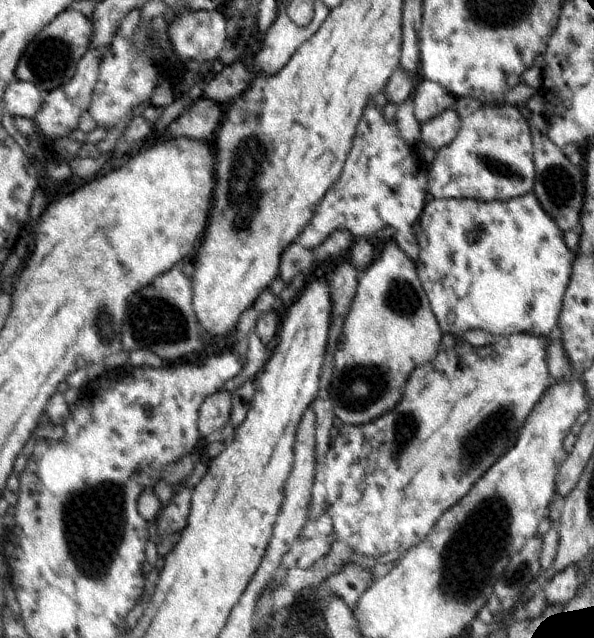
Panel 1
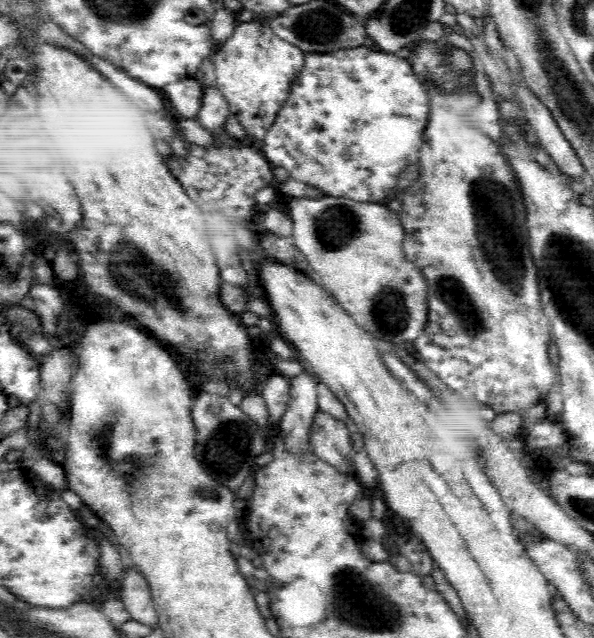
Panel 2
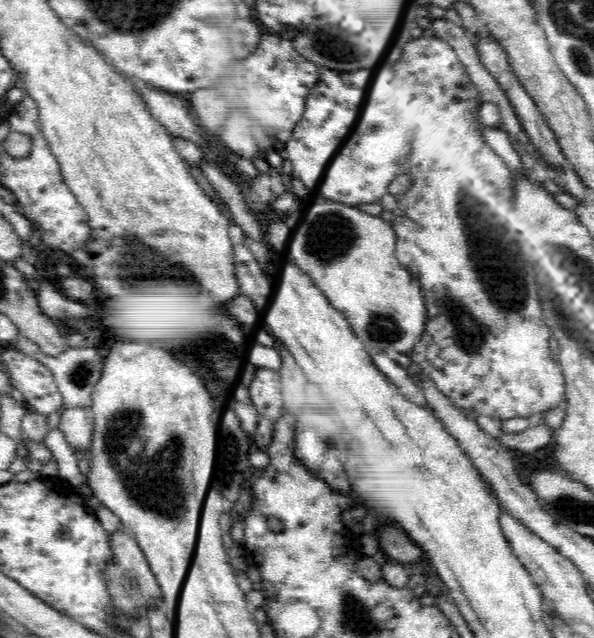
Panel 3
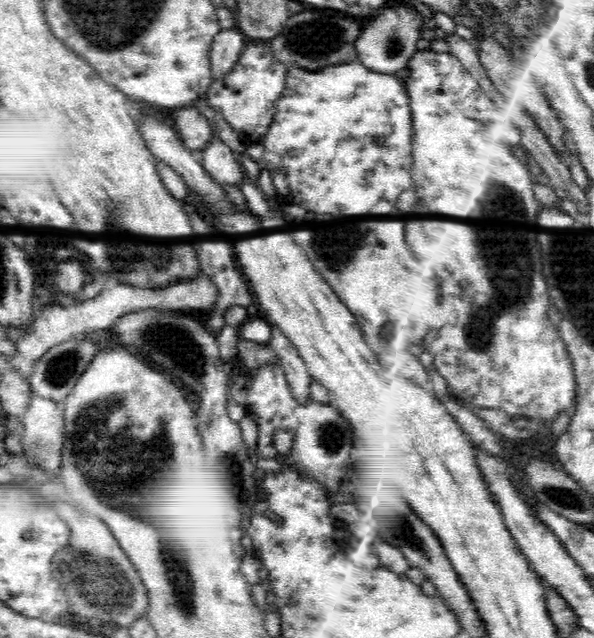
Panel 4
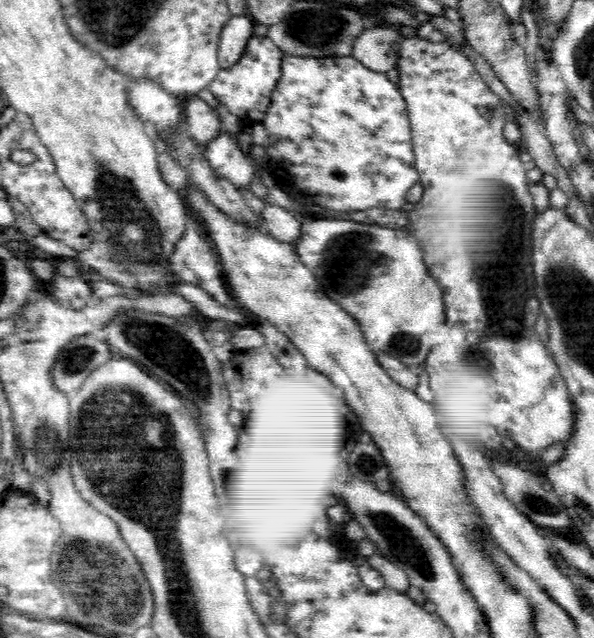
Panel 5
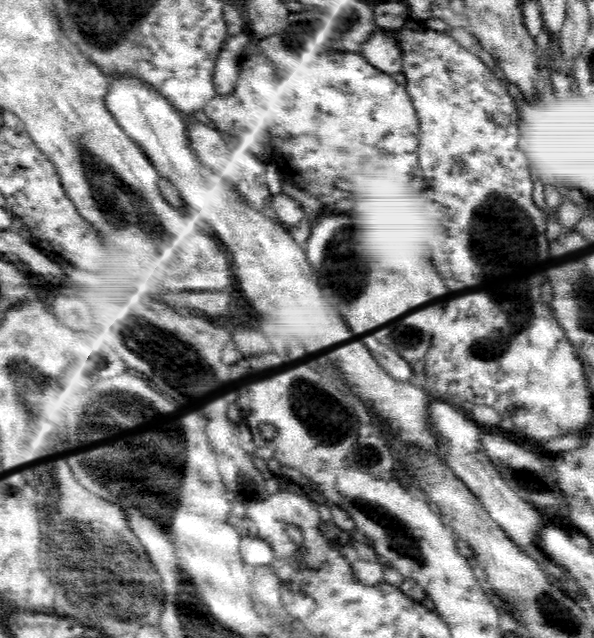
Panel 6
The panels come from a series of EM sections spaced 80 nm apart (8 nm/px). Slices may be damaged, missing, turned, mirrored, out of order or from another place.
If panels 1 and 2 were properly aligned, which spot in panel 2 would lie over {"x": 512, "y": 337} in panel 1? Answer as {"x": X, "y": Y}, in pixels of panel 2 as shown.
{"x": 424, "y": 145}

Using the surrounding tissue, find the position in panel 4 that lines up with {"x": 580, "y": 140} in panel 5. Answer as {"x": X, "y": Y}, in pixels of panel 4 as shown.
{"x": 587, "y": 149}

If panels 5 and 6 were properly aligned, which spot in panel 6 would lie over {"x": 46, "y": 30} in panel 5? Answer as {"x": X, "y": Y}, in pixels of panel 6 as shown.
{"x": 33, "y": 27}

